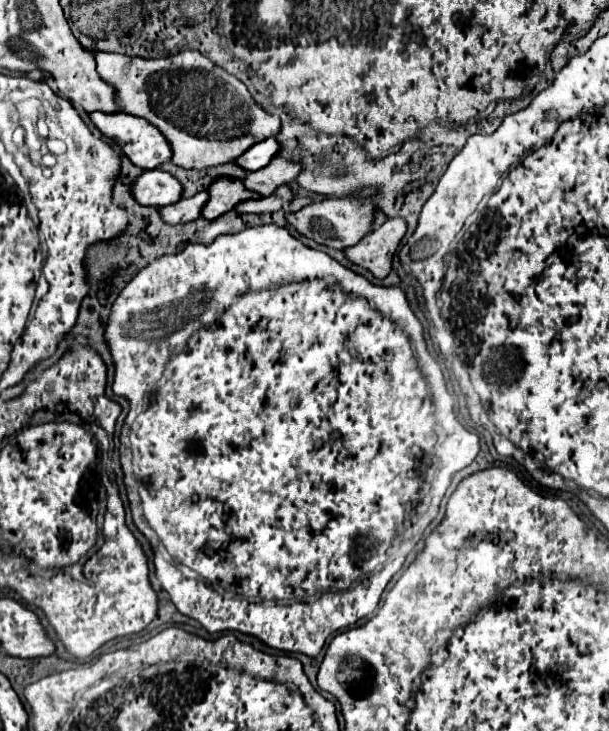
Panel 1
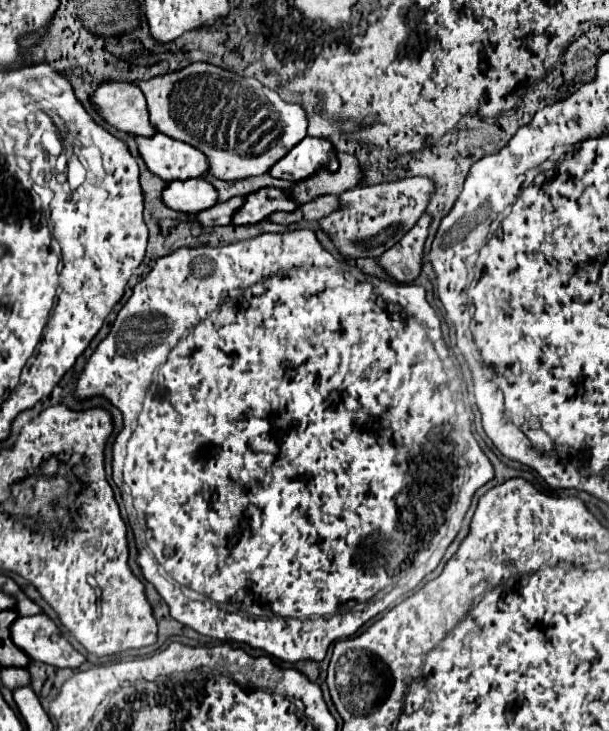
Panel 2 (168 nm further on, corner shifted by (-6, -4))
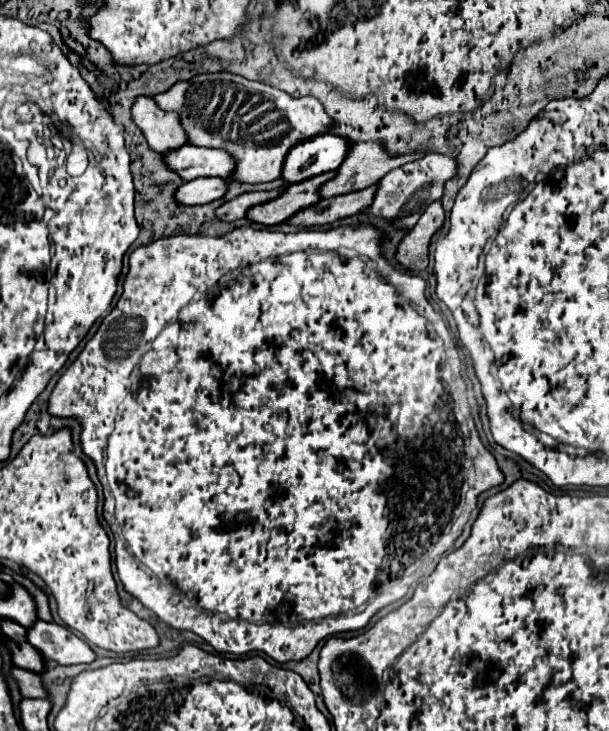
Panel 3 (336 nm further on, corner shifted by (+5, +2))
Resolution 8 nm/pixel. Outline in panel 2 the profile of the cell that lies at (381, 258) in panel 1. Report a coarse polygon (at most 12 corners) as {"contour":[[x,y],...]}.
{"contour":[[431,214],[379,258],[397,282],[413,282],[423,266]]}

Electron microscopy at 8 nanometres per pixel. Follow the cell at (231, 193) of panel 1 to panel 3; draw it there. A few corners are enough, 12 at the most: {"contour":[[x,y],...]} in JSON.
{"contour":[[334,172],[288,184],[284,194],[250,208],[248,220],[284,222],[316,204],[320,184]]}

